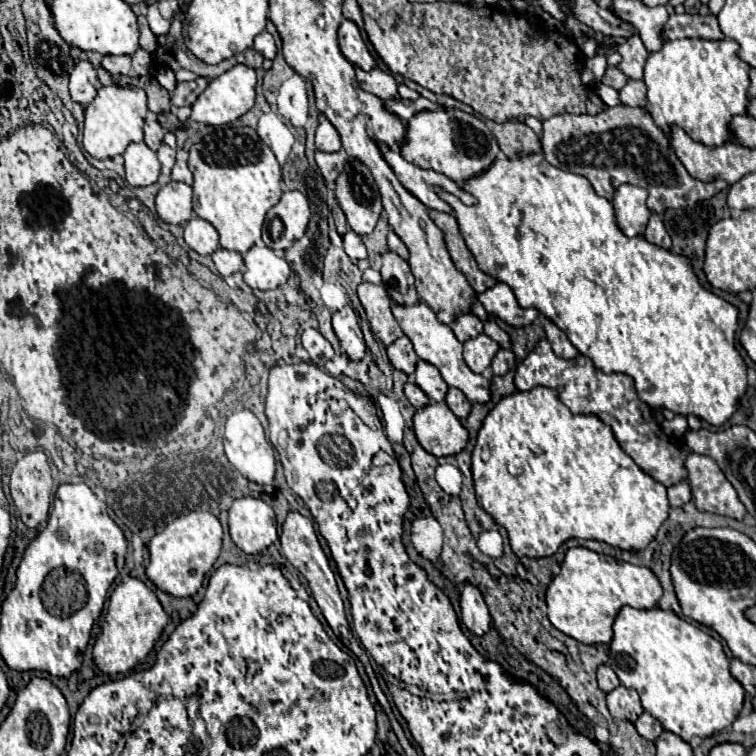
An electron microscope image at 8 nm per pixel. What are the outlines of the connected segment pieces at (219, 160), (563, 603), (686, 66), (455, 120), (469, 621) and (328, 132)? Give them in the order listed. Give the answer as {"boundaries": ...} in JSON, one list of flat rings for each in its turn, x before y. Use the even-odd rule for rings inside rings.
{"boundaries":[[[218,127,206,135,200,143,192,145,188,167,194,173,194,213,212,223,220,235,220,245,228,251,246,253,260,241,262,225,268,209,272,209,282,197,282,169,268,145,260,141,258,133,250,127]],[[574,547,566,551,560,573,548,585,548,619,558,631,584,645,608,645,614,637,614,619,622,607,654,609,662,593,664,591,658,577,648,567,638,567,624,561,620,563,614,557,594,553,586,547]],[[676,39,652,51,644,67,644,83,648,89,646,109,654,123,662,131,668,131,668,125,674,123,704,145,730,141,728,123,734,115,746,113,750,85,750,65,736,57,736,49,738,45,732,39]],[[458,109,442,111,422,111,408,123,406,143,400,147,400,153,406,161,422,167,434,169,458,185,482,175,498,157,500,147,492,131,474,115,468,115]],[[464,583,460,607,462,607,462,621,472,633,484,635,490,629,490,613,484,603,484,595,476,585]],[[320,115,320,125,316,131,316,149,324,153,336,153,342,149,338,131,332,127,332,123,324,115]]]}

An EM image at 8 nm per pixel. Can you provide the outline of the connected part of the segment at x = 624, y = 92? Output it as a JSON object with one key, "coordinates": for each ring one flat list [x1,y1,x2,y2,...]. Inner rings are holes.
{"coordinates":[[628,81,624,89,620,89,620,103,630,107,642,107,644,101,644,83,642,81]]}

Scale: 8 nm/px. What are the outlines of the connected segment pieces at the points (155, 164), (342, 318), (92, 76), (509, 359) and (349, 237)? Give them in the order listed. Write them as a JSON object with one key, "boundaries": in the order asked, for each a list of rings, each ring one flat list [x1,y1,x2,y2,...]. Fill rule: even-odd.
{"boundaries":[[[132,143,124,153,126,181,132,187,154,185,160,177,158,155,146,143]],[[344,305,340,311,336,311,332,315,332,327,334,327,336,337,340,339,342,351,350,359,360,361,366,355,366,343,364,343,362,331,360,331,358,317,350,305]],[[76,60,74,71,70,73,70,96,72,101,88,107,98,93,100,81,96,77,96,69,87,60]],[[500,349,498,355,492,361,492,371,494,371,494,375,500,375,502,377,508,371,512,371,514,365,516,365,516,357,514,357,512,349]],[[348,229,348,231,342,235,342,241,344,241,344,251,348,253,350,259,366,259,366,257,368,257,366,247,364,247,360,235,356,235,352,229]]]}

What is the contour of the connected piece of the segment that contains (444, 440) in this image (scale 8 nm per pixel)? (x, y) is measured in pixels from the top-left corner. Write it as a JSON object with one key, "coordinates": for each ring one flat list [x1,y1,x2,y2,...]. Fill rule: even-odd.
{"coordinates":[[430,403,414,415,414,433,420,445,436,455,458,455,468,443,468,431,446,403]]}

